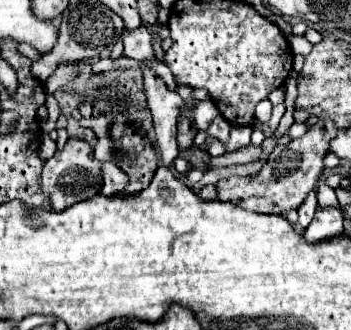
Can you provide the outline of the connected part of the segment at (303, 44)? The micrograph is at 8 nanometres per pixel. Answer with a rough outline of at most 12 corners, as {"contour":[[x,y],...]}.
{"contour":[[290,36],[294,54],[308,55],[313,47],[304,36]]}

